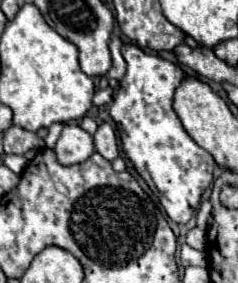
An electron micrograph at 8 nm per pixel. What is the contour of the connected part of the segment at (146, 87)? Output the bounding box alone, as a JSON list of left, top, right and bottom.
[111,44,215,224]

